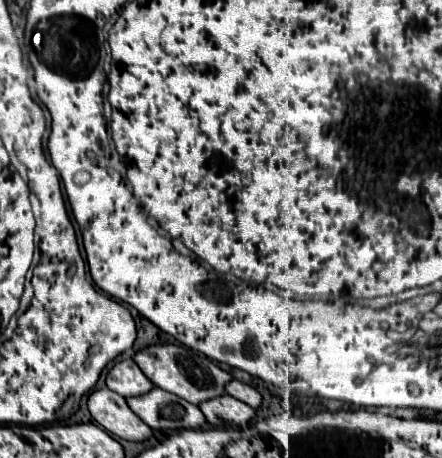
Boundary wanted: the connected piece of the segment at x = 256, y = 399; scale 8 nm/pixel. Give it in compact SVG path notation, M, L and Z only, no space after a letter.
M232 380L228 386L226 386L226 392L234 398L238 398L240 402L252 406L252 408L260 408L262 406L262 396L256 388L244 384L244 382L238 382L238 380Z

